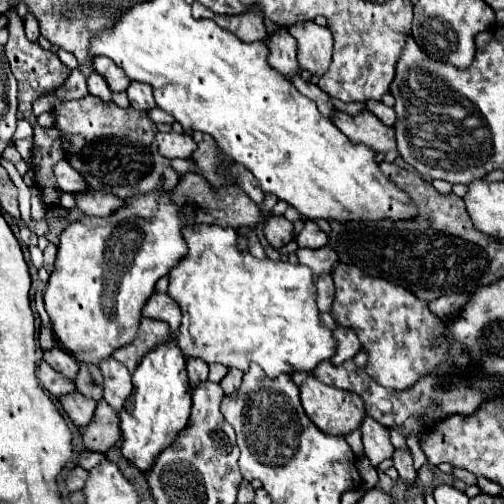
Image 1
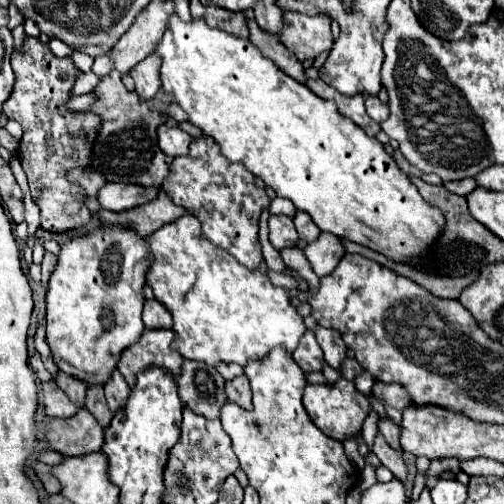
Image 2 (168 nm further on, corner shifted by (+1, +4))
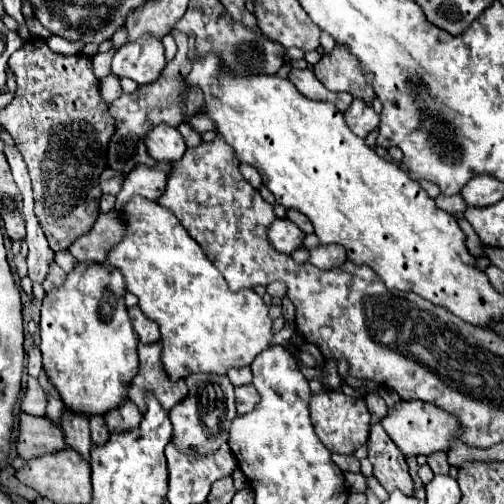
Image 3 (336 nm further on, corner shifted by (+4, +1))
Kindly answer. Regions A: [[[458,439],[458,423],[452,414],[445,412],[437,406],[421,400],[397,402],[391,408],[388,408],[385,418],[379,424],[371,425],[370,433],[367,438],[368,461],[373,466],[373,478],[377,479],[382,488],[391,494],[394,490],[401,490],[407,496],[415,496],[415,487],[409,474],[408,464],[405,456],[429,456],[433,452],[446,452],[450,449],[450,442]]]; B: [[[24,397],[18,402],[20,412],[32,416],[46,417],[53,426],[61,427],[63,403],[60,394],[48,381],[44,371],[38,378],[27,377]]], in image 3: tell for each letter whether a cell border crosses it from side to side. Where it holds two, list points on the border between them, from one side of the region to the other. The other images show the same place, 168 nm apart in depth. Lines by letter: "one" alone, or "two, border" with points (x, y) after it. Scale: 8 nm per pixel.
A: two, border (380, 423), (391, 441), (405, 455)
B: two, border (37, 378), (39, 386), (46, 396), (44, 416)

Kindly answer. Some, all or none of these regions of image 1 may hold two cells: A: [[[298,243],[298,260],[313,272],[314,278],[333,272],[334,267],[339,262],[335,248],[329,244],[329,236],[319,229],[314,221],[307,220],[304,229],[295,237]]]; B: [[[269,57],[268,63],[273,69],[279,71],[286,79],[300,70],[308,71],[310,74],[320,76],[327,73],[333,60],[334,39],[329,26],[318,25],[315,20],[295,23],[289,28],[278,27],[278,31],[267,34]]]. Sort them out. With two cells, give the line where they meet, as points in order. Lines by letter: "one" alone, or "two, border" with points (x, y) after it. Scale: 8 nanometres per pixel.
A: two, border (327, 243), (318, 248), (300, 248)
B: two, border (288, 28), (287, 30), (296, 41), (296, 60), (301, 69)

